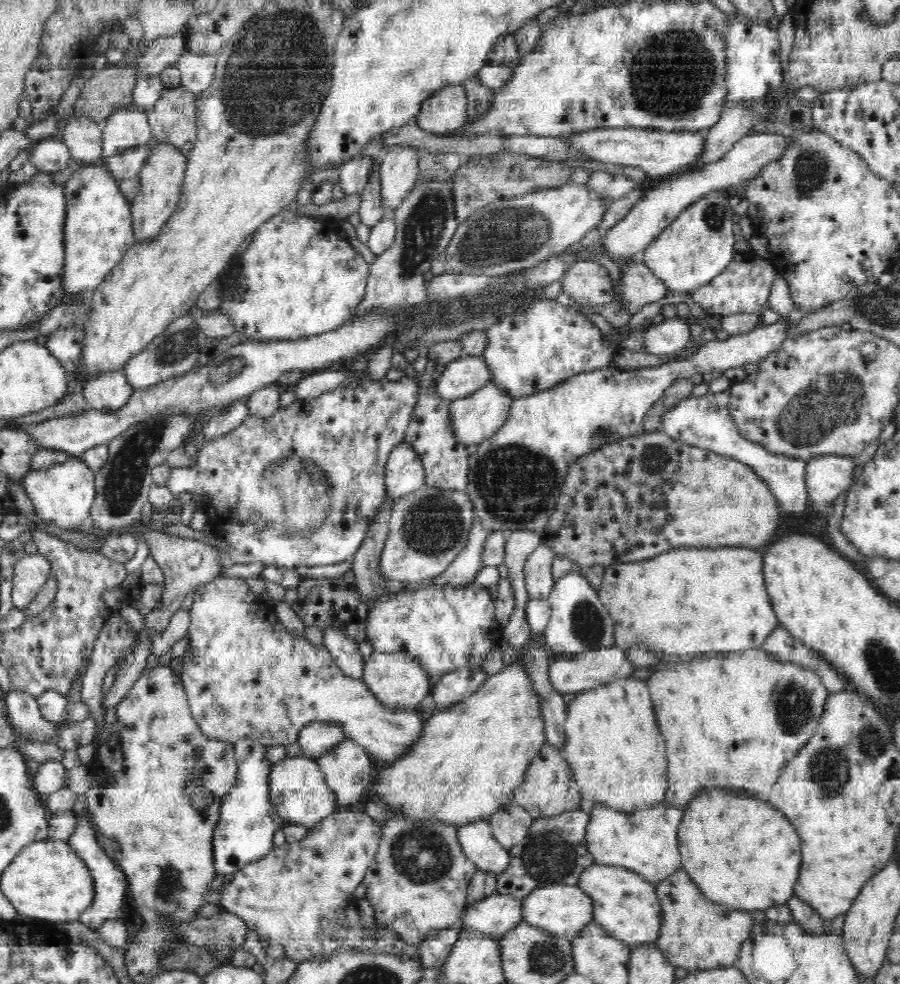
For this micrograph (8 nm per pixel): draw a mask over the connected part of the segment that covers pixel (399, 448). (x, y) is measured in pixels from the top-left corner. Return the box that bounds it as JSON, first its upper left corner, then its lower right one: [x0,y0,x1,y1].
[385,442,425,501]

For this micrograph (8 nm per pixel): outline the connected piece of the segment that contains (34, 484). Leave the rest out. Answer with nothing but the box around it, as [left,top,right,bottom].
[23,456,96,529]

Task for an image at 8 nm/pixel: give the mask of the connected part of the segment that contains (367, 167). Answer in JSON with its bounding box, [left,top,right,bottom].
[338,158,377,196]

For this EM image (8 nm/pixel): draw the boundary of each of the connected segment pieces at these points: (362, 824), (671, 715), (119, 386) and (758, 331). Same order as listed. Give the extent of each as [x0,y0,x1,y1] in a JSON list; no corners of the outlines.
[[220,811,418,962],[646,648,831,806],[80,371,134,412],[467,306,801,534]]

